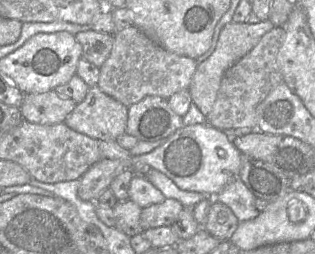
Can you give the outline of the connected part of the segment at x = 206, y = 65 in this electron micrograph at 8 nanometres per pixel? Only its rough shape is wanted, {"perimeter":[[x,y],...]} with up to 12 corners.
{"perimeter":[[230,22],[197,64],[188,88],[204,116],[224,73],[274,27]]}

